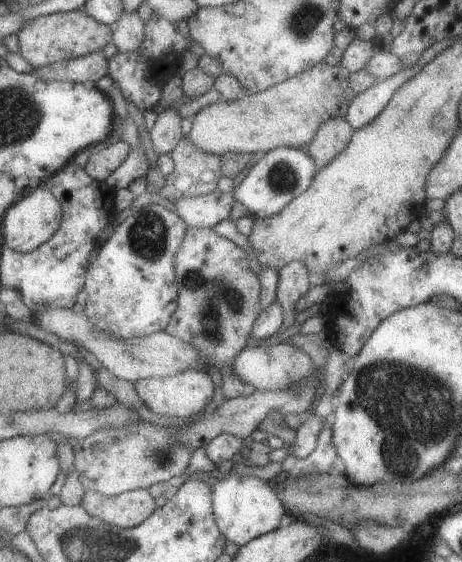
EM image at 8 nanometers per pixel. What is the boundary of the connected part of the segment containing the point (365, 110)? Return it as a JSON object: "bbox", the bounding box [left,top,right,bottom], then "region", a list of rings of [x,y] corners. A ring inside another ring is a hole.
{"bbox":[345,64,420,130],"region":[[[414,64],[408,68],[403,67],[394,75],[383,80],[378,80],[371,88],[357,94],[347,105],[345,120],[352,126],[353,130],[360,129],[369,124],[384,109],[386,103],[397,87],[412,77],[420,67]]]}

